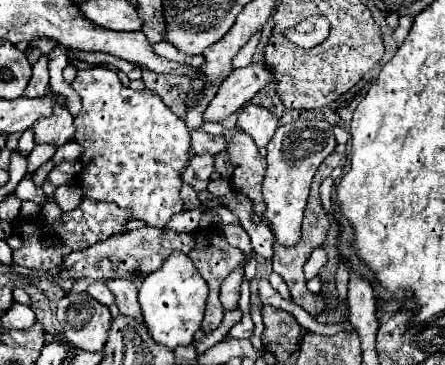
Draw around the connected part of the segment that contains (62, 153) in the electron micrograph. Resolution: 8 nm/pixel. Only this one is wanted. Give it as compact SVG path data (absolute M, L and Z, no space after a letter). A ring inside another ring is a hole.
M68 142L63 146L60 146L54 156L52 157L52 161L58 165L63 161L73 161L78 160L83 154L83 147L77 142Z

